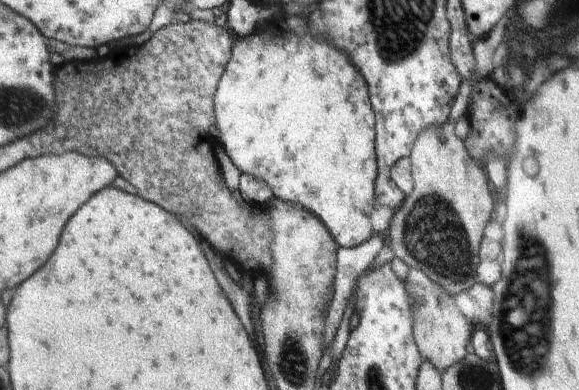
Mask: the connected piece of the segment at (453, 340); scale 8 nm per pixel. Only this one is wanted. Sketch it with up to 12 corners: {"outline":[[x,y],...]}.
{"outline":[[409,268],[402,283],[413,340],[442,373],[475,327],[453,296]]}

